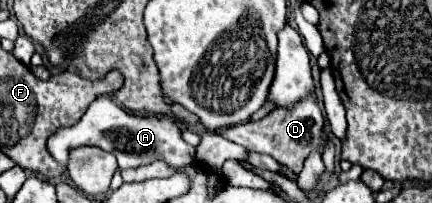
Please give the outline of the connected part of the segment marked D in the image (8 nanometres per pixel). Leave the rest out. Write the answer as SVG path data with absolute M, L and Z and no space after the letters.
M312 92L304 100L294 104L292 108L276 108L258 122L246 122L246 124L224 128L224 130L220 130L220 136L244 146L246 150L268 154L268 156L276 158L282 166L286 166L294 174L298 174L302 170L306 156L322 144L322 138L320 138L322 126L324 126L324 116L318 106L316 94Z

